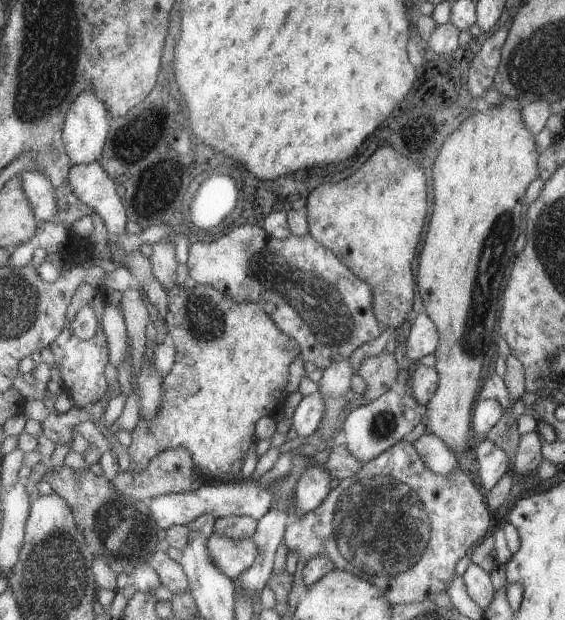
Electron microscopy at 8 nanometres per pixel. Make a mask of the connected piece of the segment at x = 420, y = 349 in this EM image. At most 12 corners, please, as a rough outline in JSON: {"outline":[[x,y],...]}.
{"outline":[[419,313],[406,340],[407,360],[434,354],[438,334]]}

